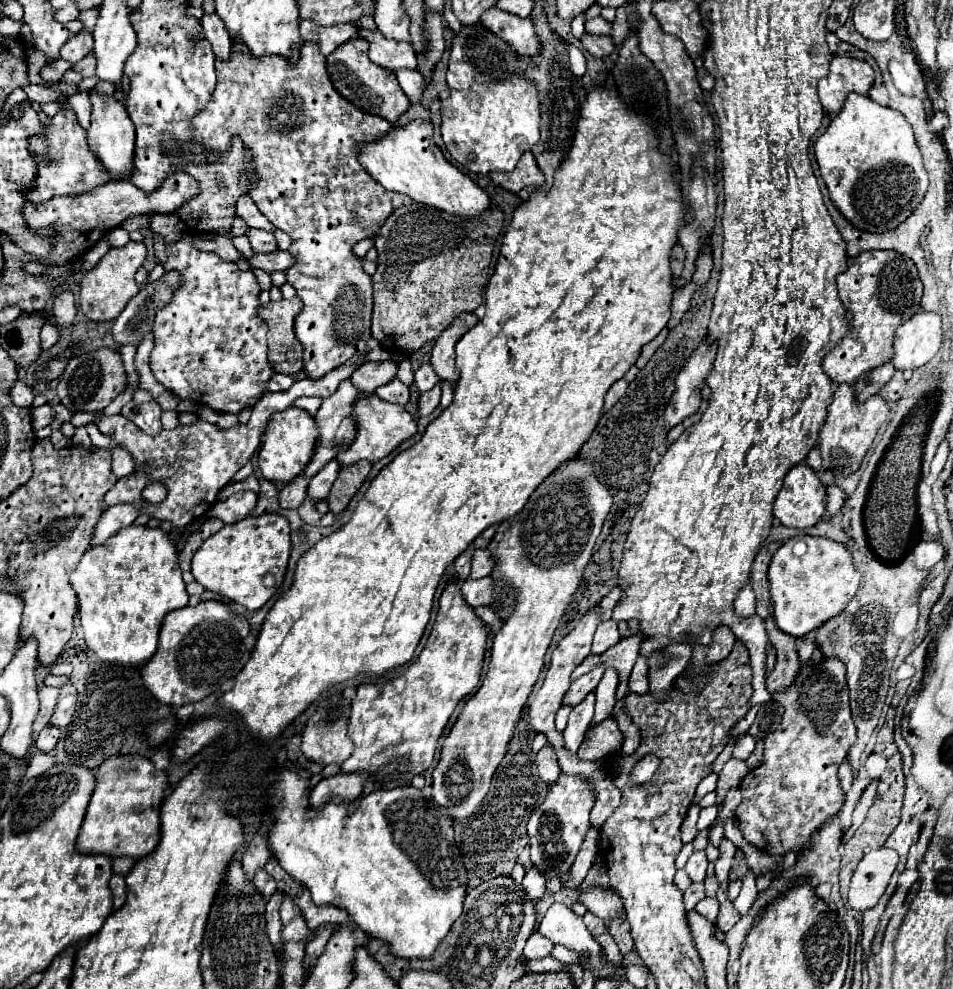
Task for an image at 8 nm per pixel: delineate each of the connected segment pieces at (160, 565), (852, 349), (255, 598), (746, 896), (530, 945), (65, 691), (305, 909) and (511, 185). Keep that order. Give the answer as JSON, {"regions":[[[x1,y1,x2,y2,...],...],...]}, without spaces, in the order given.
{"regions":[[[129,525,121,529,117,535,113,535,109,541,105,541,105,545,87,549,77,569,71,573,71,585,77,591,81,627,87,647,103,663,117,663,125,667,141,667,155,655,159,629,165,615,185,607,189,601,177,563,177,549,169,535,163,533,159,527,147,529]],[[865,251,837,277,837,289,849,311,849,331,845,339,825,355,823,371,837,385,855,385,861,375,893,359,895,329,917,313,923,287,917,267,909,257,897,251]],[[263,513,259,517,249,515,247,519,241,519,233,525,225,525,219,533,203,541,203,545,193,555,191,573,195,581,201,583,207,591,229,597,231,601,255,611,255,609,261,609,281,587,285,571,287,571,289,553,291,553,291,537,289,537,289,521,285,517,281,517,279,513]],[[747,869,747,873,743,875,743,887,741,887,741,893,739,893,739,897,733,901,733,905,735,905,735,909,743,915,743,913,753,905,755,897,757,897,755,875,753,875,751,869]],[[537,931,525,943,525,959,541,959,551,955,551,951,553,951,553,943]],[[65,683,59,691,61,691,61,695,55,705,55,713,51,717,51,723,57,727,67,727,73,719,73,713,77,711,75,707,77,707,78,694,71,683]],[[307,889,301,895,295,897,295,905,299,907,299,911,301,911,301,915,303,915,307,927,311,931,315,931,323,923,337,923,337,925,341,925,341,923,347,921,347,913,345,911,341,911,341,909,337,909,333,905,315,905,311,901,311,895,309,895]],[[525,153,511,173,495,173,493,181,507,191,519,193,521,189,531,187,531,185,541,187,545,177,541,177,541,171,537,169,537,163,533,161,531,153]]]}

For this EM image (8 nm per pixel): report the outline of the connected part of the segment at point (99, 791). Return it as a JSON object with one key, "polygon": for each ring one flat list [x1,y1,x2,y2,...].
{"polygon":[[119,755,103,761,95,773,95,789,77,835,77,851,83,855,107,855,107,857,145,857,159,841,159,805,167,793,167,775,159,771,149,759,141,755]]}

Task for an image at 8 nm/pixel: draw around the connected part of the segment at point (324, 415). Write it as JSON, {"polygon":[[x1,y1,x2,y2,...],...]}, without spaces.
{"polygon":[[341,381,339,389,331,397,323,399,323,405,315,415,315,423,319,427,315,453,303,469,307,479,321,471,331,459,335,459,339,451,351,445,355,429,353,421,349,421,349,405,353,405,357,397,361,397,361,393,357,393,349,381]]}

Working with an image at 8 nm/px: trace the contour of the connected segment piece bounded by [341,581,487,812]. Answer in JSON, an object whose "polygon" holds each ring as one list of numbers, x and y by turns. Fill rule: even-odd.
{"polygon":[[449,583,445,591,441,593,439,599,439,611,435,617,435,623,431,627,429,639,419,653,417,661,409,665,401,675,388,680,382,688,378,685,361,684,356,691,355,701,351,705,351,717,349,717,349,733,347,737,353,741,354,751,341,765,341,773,357,773,365,771,367,779,361,795,349,804,349,812,354,812,363,795,375,791,375,789,392,789,393,787,403,787,411,785,411,779,415,775,425,773,425,769,433,763,435,751,437,751,437,741,441,739,449,717,453,715,455,707,459,701,473,693,473,689,479,683,481,677,481,667,483,667,483,657,485,657,485,647,487,647,487,631,483,621,475,615,475,611,463,603,459,585]]}

